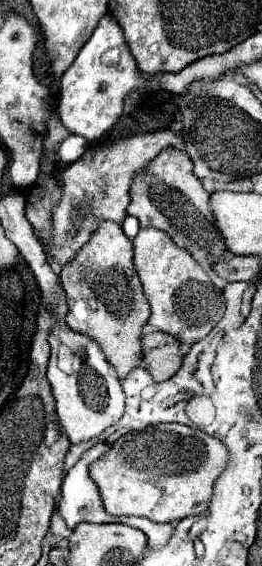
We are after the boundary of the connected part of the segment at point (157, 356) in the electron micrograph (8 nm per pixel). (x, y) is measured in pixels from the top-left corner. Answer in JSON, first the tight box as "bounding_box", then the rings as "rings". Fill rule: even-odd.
{"bounding_box":[143,333,183,383],"rings":[[[149,333],[143,337],[143,367],[155,383],[169,379],[181,367],[183,351],[175,337],[165,333]]]}

